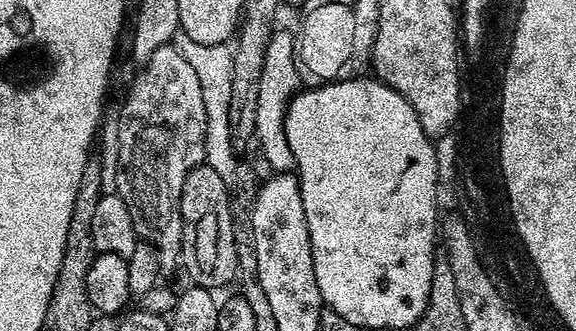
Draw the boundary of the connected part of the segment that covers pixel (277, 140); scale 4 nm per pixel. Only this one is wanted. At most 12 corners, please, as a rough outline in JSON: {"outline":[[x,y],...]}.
{"outline":[[294,32],[271,34],[262,65],[255,136],[275,173],[294,159],[283,112],[298,94]]}

